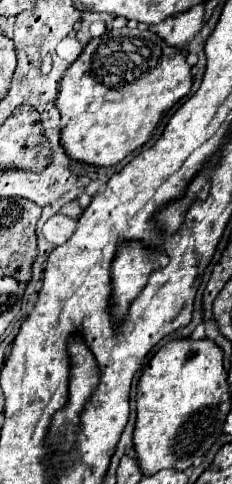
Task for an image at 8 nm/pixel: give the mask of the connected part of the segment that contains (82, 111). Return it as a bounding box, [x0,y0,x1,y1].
[56,28,192,166]

